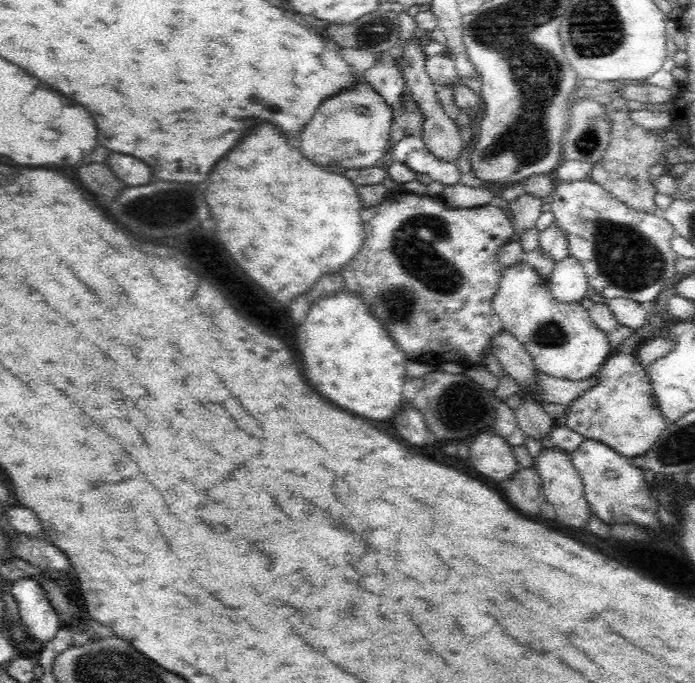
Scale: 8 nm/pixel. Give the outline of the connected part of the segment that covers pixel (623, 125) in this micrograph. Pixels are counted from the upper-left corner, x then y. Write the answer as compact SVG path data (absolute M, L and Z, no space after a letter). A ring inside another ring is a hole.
M617 94L612 95L610 103L605 104L605 113L611 124L611 137L604 156L592 167L590 179L611 192L620 202L642 212L658 212L655 196L661 188L649 183L649 170L654 164L668 161L664 155L668 144L661 135L654 134L630 118L628 101Z

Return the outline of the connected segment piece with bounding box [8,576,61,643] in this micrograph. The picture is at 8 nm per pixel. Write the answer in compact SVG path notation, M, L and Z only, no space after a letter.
M33 576L16 581L8 594L17 602L19 617L30 636L44 643L56 636L61 627L58 610L50 605L50 598Z

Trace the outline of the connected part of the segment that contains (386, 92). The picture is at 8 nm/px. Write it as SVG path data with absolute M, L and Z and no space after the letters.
M392 50L386 56L382 54L376 66L372 66L362 75L363 80L371 84L372 89L386 101L388 106L397 105L400 96L407 92L401 66L398 66L395 59L396 56Z

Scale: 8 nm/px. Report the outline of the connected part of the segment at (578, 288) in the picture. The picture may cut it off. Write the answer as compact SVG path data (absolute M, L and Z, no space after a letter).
M566 256L564 260L556 262L546 282L550 284L552 297L560 303L580 303L583 298L591 294L583 266L577 260L571 258L571 256Z

